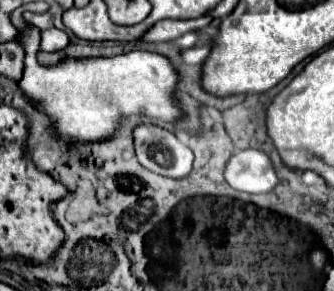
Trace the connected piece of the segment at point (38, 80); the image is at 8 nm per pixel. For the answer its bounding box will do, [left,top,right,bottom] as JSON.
[21,28,181,140]

